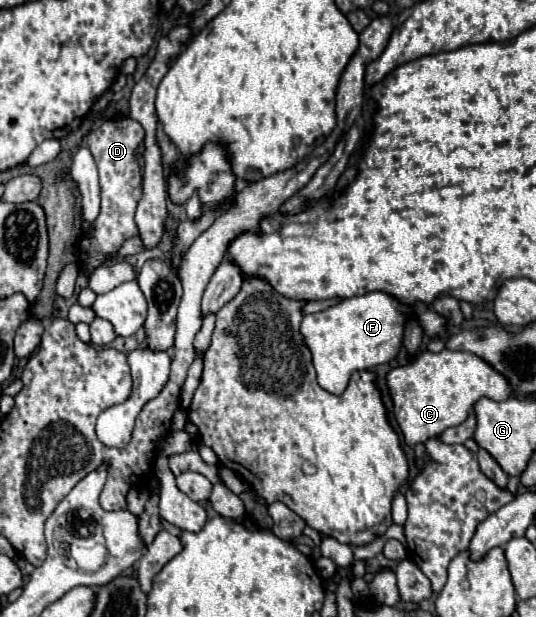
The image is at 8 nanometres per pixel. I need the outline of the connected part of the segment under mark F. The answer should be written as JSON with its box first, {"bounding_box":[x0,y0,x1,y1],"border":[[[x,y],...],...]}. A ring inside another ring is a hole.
{"bounding_box":[300,292,448,396],"border":[[[370,292],[364,296],[344,298],[340,304],[328,310],[304,316],[300,332],[312,352],[318,384],[326,392],[338,396],[342,394],[342,390],[346,390],[352,372],[368,370],[378,364],[390,362],[400,350],[402,334],[410,318],[414,318],[422,326],[424,334],[430,338],[444,336],[448,332],[446,318],[434,312],[428,304],[402,304],[386,292]]]}

